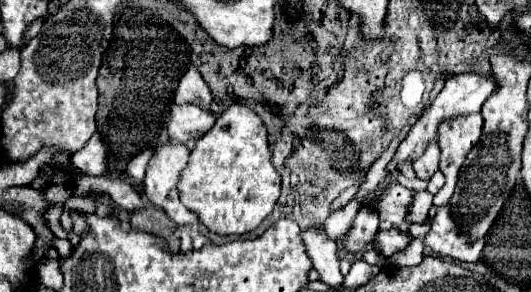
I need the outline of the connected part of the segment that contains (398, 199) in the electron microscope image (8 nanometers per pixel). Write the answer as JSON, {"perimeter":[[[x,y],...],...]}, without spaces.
{"perimeter":[[[402,185],[388,187],[388,191],[384,191],[384,195],[380,195],[380,199],[376,199],[376,203],[380,203],[380,217],[388,219],[396,229],[406,233],[408,227],[412,225],[408,221],[412,199],[414,199],[412,189],[406,189]]]}

